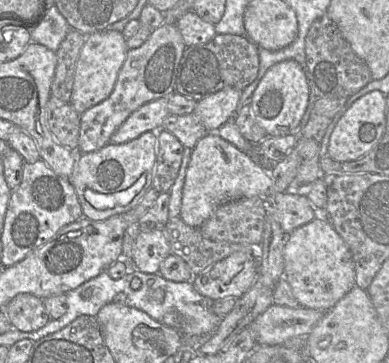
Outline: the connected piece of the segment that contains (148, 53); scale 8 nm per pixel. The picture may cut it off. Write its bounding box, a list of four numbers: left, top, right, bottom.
[78,21,186,153]

